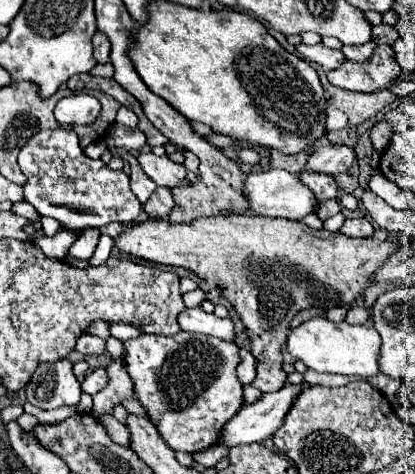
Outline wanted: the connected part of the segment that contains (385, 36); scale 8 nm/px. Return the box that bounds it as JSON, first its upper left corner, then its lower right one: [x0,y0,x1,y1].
[373,23,399,45]

